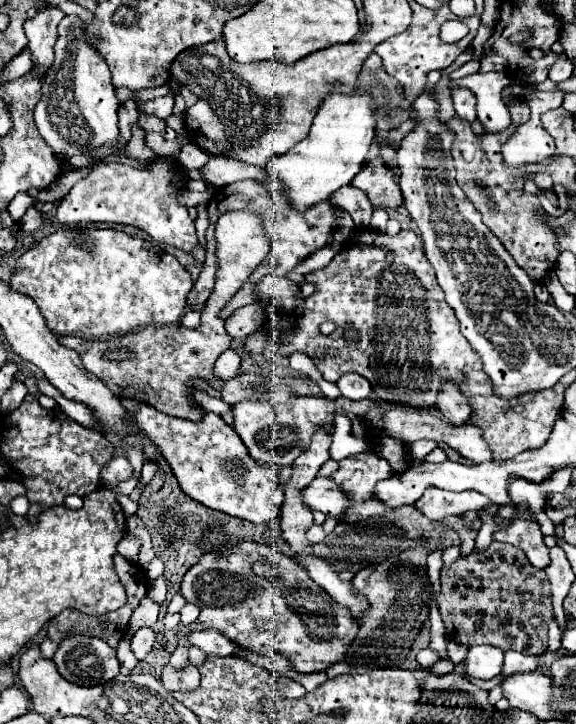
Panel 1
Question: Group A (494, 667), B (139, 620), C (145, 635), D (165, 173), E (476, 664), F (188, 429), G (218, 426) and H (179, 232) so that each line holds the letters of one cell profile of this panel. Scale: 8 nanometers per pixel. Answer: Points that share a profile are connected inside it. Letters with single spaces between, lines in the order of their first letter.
A E
B
C
D H
F G

